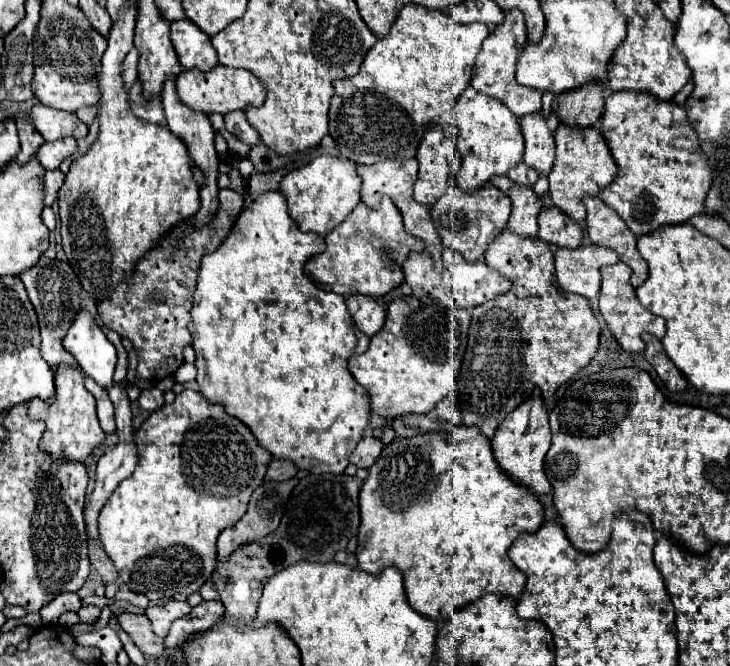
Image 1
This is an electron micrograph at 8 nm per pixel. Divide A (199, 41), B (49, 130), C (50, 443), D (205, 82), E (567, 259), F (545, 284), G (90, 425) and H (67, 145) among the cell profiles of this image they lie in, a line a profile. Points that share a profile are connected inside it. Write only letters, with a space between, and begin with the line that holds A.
A
B
C G
D
E
F
H

